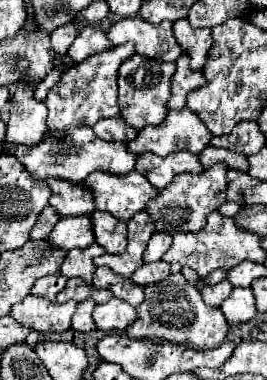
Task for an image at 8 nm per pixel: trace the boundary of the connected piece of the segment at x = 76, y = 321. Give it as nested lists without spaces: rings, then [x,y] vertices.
[[[92,299],[84,301],[84,303],[78,303],[78,309],[72,317],[72,329],[74,331],[80,331],[80,333],[88,333],[92,329],[96,329],[94,321],[92,321],[92,309],[96,307],[96,303]]]

